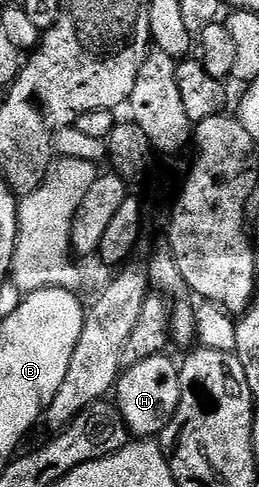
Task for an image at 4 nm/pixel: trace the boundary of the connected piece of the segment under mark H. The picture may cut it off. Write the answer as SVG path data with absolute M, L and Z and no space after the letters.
M165 354L148 356L145 360L137 360L131 366L125 367L119 374L119 379L114 387L115 407L124 420L124 425L128 427L129 433L136 438L152 438L156 431L168 420L168 415L174 413L180 406L180 373L177 365L172 364L172 360Z

